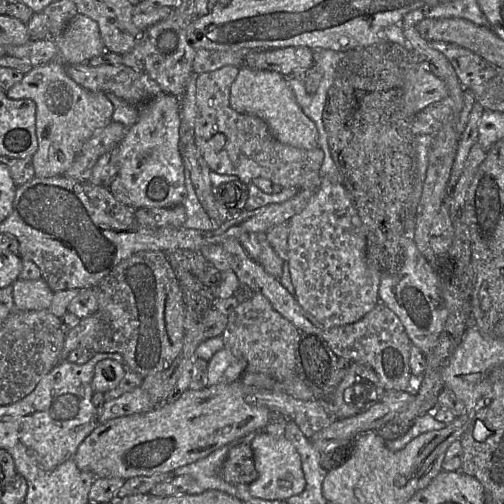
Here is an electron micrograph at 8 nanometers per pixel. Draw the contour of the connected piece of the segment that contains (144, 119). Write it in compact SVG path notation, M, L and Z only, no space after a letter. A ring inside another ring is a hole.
M162 93L138 106L138 120L127 128L118 144L118 177L126 189L132 207L172 207L187 197L184 160L180 152L181 101Z

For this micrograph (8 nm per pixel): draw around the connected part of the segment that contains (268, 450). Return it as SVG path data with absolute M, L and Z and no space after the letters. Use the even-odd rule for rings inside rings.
M260 431L251 442L257 478L249 484L249 493L264 500L287 500L300 494L306 486L301 457L294 445L283 435L276 436Z

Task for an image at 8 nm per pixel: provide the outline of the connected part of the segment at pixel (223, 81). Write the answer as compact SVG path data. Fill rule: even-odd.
M224 66L218 70L199 74L196 80L196 120L195 142L209 168L221 175L234 175L245 184L250 184L255 178L263 177L282 188L295 187L299 190L315 191L322 182L319 171L324 153L321 148L303 149L280 142L271 132L268 124L258 116L235 111L230 105L231 85L239 73L235 66ZM223 133L226 136L224 146L216 146L213 136Z

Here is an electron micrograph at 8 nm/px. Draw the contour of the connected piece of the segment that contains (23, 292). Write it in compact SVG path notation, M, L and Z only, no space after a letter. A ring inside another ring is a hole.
M43 278L17 279L13 284L14 305L20 310L49 309L54 291Z

